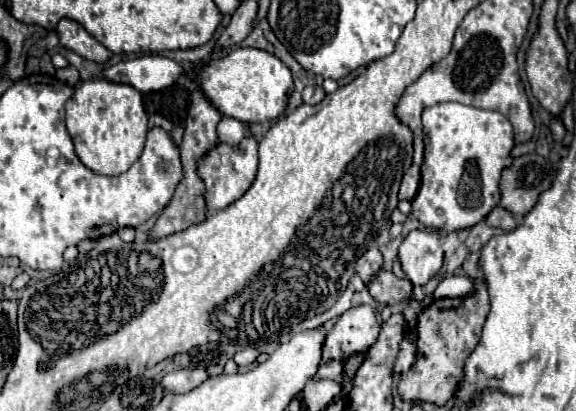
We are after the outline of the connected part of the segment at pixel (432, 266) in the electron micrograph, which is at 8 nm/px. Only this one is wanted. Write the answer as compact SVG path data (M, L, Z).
M412 230L402 242L398 258L414 286L426 284L442 268L442 234L436 230Z

